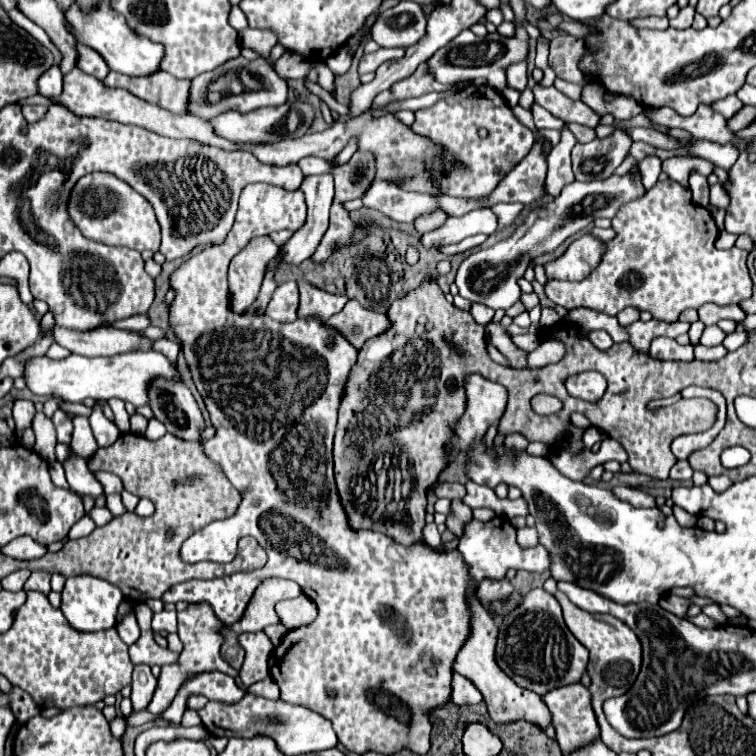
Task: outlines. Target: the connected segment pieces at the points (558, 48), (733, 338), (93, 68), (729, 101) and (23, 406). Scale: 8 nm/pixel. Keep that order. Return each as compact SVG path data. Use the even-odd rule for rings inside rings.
M560 34L550 42L550 58L548 60L558 78L586 86L588 80L578 68L584 52L586 52L586 46L580 38L570 36L570 34Z
M740 330L740 332L732 332L732 334L728 334L726 338L724 338L724 346L726 346L726 350L738 350L742 344L746 342L746 332L744 330Z
M76 44L76 50L78 50L76 66L78 66L82 72L92 74L92 76L96 76L98 80L102 80L102 78L110 72L110 68L106 66L104 58L102 58L96 50L92 50L92 48L84 46L84 44Z
M734 94L728 96L728 98L724 98L724 100L718 100L718 102L712 104L712 108L714 108L714 110L720 110L720 114L724 114L726 118L732 118L734 112L740 112L742 106L744 106L744 104L742 104Z
M16 400L14 402L14 420L16 420L16 430L28 428L32 418L34 418L34 404L30 400Z

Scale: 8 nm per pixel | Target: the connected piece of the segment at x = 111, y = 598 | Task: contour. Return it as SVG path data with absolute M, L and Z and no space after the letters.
M74 576L74 578L66 580L60 608L76 630L98 632L98 630L116 626L116 610L118 610L120 602L122 602L122 592L120 592L120 588L112 586L110 582L94 578L94 576Z

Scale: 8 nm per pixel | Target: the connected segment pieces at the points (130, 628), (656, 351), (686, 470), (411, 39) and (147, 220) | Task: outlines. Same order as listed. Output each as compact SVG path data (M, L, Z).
M130 612L130 614L122 620L122 624L116 626L116 630L118 630L120 638L122 638L126 644L134 644L134 642L140 638L140 628L138 628L138 622L136 622L136 618L134 618L134 612Z
M656 338L650 344L650 356L660 358L660 360L684 360L684 362L690 362L694 358L692 348L694 348L692 344L682 346L672 338Z
M678 460L670 470L670 478L672 480L690 480L692 478L692 468L690 468L688 460L684 460L684 462Z
M400 2L384 10L372 26L372 40L382 48L398 48L416 44L426 32L426 16L412 2Z
M96 172L80 178L72 190L68 212L80 232L84 232L84 236L90 240L112 246L126 246L138 252L158 252L160 248L160 224L156 220L152 204L148 204L142 194L138 194L126 182L112 174Z

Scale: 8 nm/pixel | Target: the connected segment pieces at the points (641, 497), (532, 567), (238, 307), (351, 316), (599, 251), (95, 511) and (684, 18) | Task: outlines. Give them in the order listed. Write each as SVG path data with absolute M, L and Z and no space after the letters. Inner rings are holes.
M614 486L612 492L614 492L620 500L624 500L624 502L628 502L628 504L632 504L632 506L638 506L638 508L654 508L654 506L656 506L654 496L650 496L650 494L644 492L644 490L636 490L636 488L628 488L628 486Z
M496 516L490 522L480 522L480 520L472 520L466 530L464 536L459 539L457 549L462 554L462 560L468 564L468 572L474 580L478 580L478 584L482 580L504 580L506 572L510 568L514 570L528 570L528 572L548 572L550 570L550 556L548 550L544 546L534 546L534 548L522 548L516 542L516 528L506 520Z
M254 238L244 252L236 254L230 262L230 292L232 310L242 314L258 298L268 260L278 254L278 246L266 238Z
M350 300L344 306L342 312L334 314L332 318L328 318L328 326L336 328L338 332L342 332L352 346L362 348L362 344L368 338L374 338L380 332L388 330L390 322L386 318L386 314L372 312L372 310L364 308L358 300Z
M586 234L570 244L562 258L546 264L546 274L552 280L584 280L604 256L606 244L592 234Z
M94 506L94 508L88 512L88 516L96 522L96 526L104 526L108 520L112 520L110 510L108 510L108 508L98 508L98 506Z
M686 6L680 10L678 18L670 20L670 26L692 26L692 20L694 20L694 8L692 6Z

